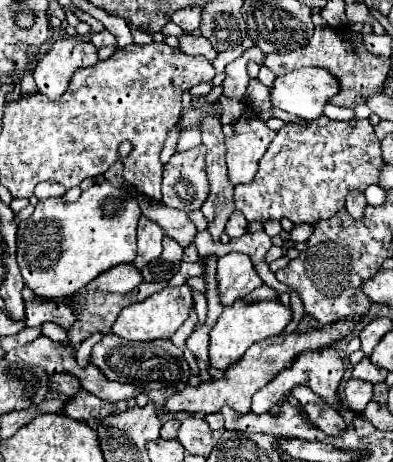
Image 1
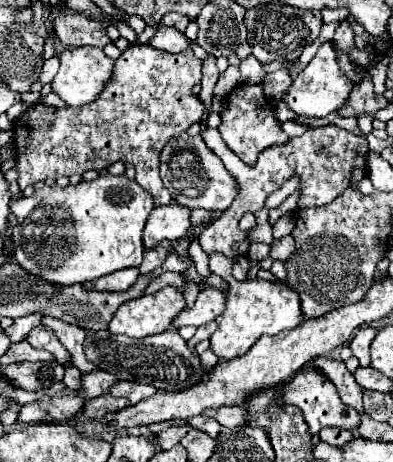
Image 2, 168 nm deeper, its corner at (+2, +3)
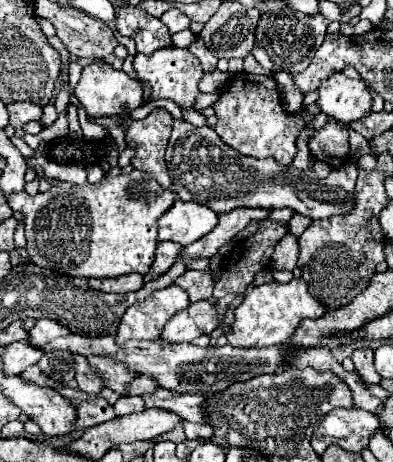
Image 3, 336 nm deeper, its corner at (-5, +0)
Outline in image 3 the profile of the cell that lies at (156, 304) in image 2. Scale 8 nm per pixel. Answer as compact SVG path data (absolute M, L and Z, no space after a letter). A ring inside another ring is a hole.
M170 285L166 289L154 291L148 299L132 305L120 325L118 325L118 335L116 343L122 345L130 339L138 341L152 341L162 335L162 329L170 317L180 313L190 305L190 299L184 289Z

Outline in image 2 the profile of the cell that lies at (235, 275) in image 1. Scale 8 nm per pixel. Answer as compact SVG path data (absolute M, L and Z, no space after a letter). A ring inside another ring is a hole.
M207 288L207 290L201 290L195 304L185 310L181 310L171 326L173 328L183 328L183 326L201 326L201 324L207 324L211 320L215 320L217 316L221 316L225 310L225 296L221 290L215 290L215 288Z

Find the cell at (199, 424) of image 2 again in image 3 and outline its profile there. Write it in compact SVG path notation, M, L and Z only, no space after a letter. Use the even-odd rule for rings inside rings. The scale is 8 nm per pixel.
M184 421L182 425L188 439L210 439L214 435L214 429L210 425L198 425L198 423L188 423L188 421Z

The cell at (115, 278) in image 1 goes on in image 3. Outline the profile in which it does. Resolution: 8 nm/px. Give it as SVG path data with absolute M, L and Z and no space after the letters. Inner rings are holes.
M124 275L120 279L104 279L102 291L104 293L128 293L128 291L138 291L142 285L144 285L142 275Z

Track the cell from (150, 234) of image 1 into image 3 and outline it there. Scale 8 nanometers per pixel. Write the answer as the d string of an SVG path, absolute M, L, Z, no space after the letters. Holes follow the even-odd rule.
M176 201L158 219L158 241L174 241L182 247L204 237L216 227L218 215L200 203Z

